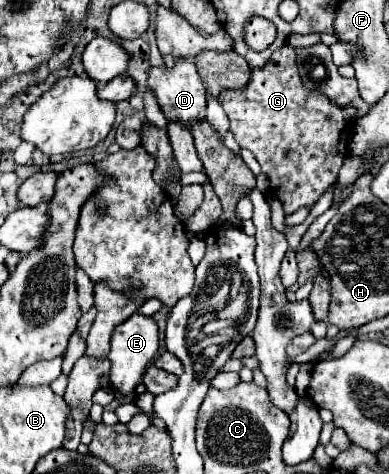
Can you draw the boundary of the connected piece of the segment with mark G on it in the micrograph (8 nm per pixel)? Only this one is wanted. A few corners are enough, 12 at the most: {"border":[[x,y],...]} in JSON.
{"border":[[285,45],[221,105],[285,215],[349,153],[355,107],[311,95]]}

